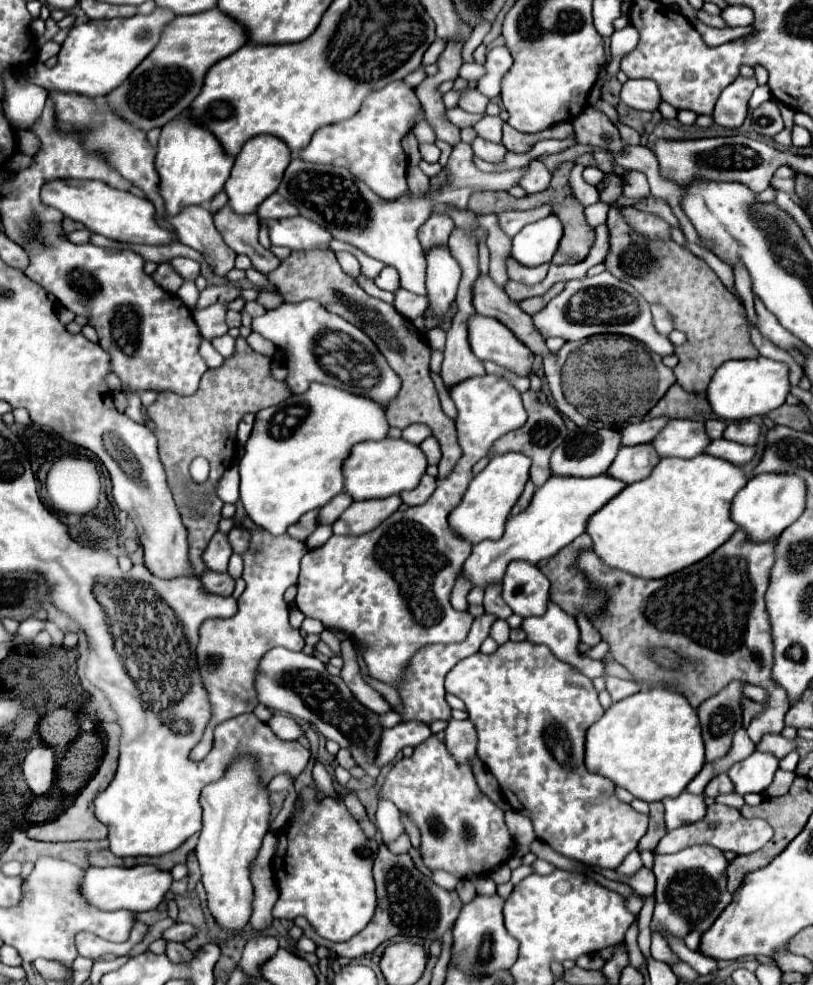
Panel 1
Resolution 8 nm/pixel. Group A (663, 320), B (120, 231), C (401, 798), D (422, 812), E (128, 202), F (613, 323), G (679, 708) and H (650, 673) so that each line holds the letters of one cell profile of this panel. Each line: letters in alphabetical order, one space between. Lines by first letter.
A
B E
C D
F
G
H

